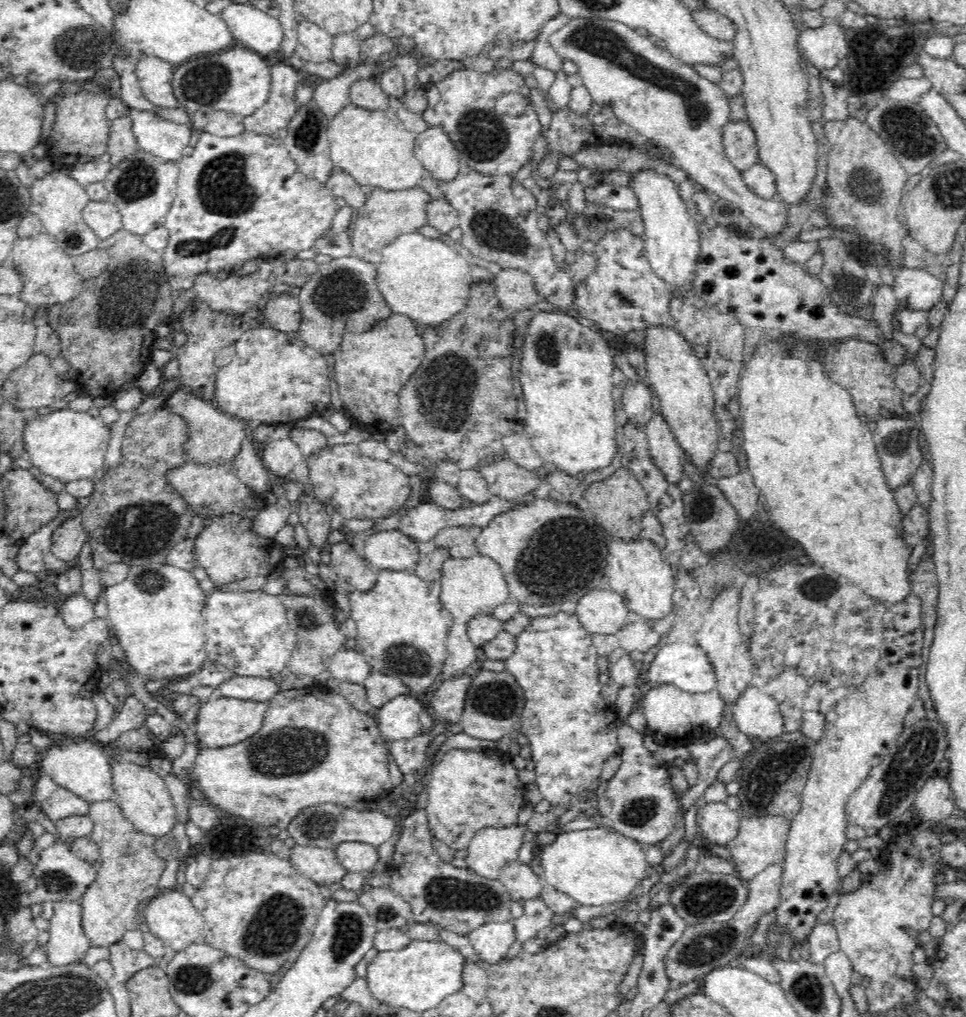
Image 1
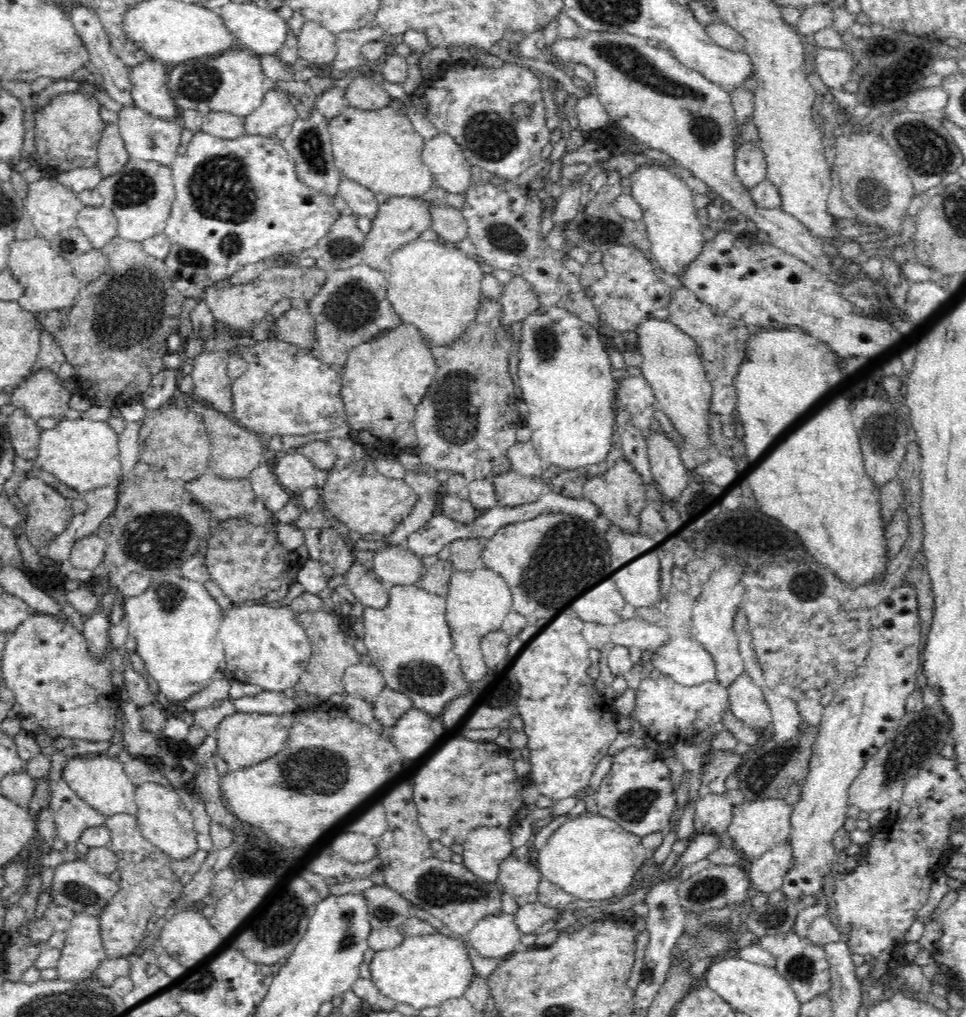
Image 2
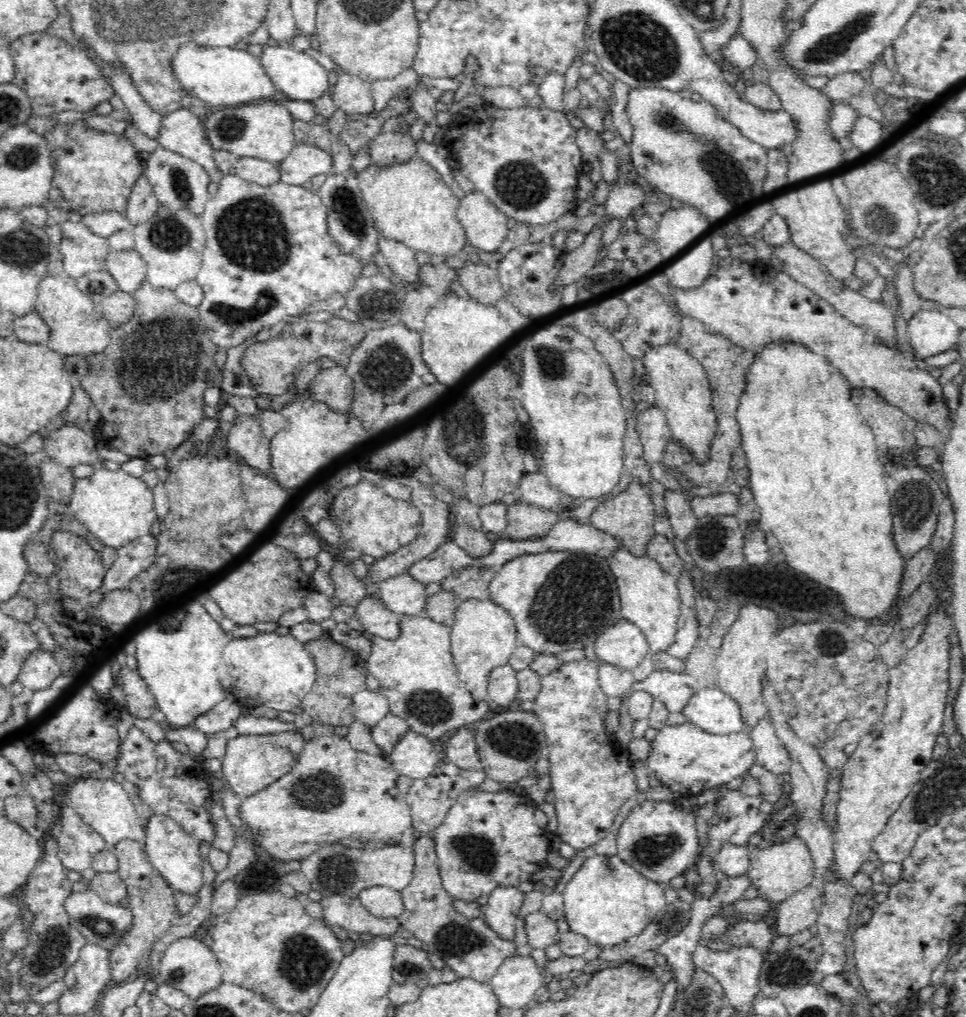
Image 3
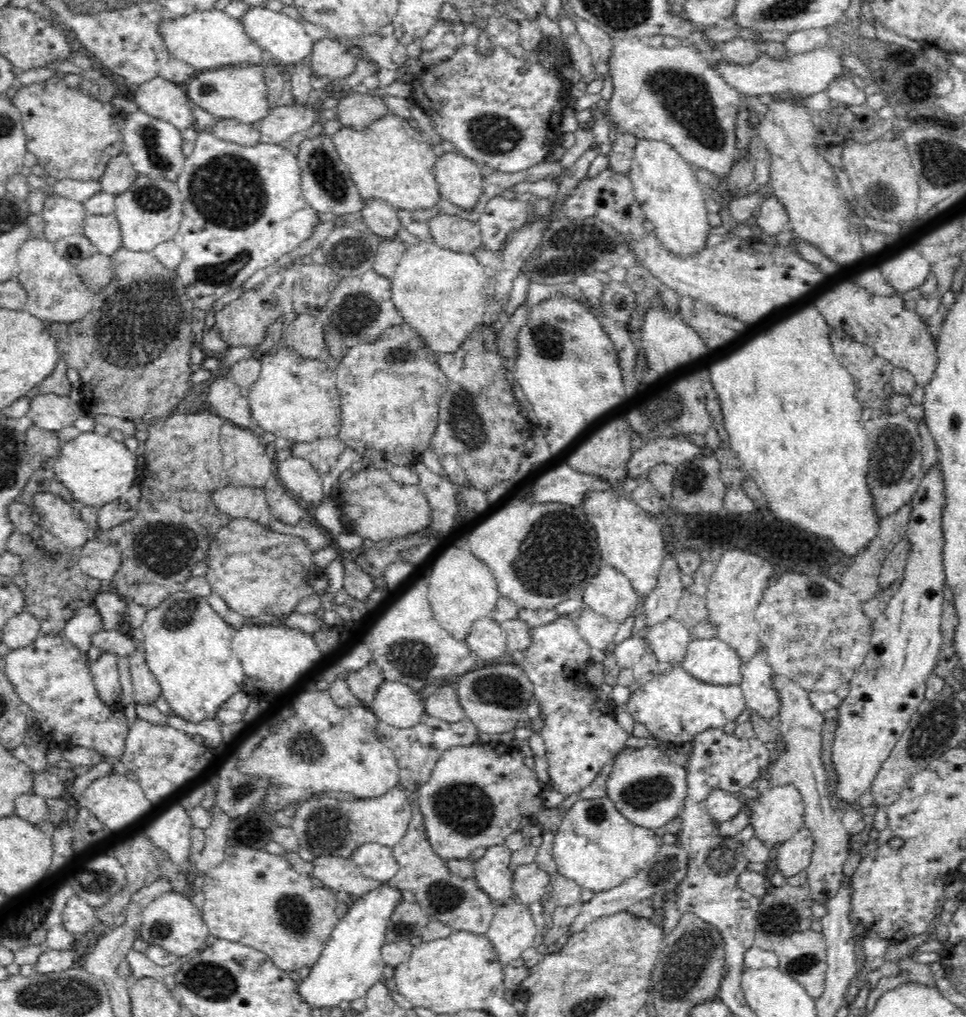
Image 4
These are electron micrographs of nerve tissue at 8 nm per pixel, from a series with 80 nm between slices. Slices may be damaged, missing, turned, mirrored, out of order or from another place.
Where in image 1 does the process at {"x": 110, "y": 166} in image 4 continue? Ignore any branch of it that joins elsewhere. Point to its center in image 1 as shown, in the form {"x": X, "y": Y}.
{"x": 122, "y": 142}

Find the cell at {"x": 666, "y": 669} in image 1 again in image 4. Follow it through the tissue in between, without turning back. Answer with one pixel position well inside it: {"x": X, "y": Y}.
{"x": 710, "y": 661}

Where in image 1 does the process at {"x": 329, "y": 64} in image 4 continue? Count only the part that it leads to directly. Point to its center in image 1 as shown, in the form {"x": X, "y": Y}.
{"x": 313, "y": 44}

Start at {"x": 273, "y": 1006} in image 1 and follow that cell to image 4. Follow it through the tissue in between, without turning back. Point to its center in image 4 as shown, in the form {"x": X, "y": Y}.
{"x": 350, "y": 965}

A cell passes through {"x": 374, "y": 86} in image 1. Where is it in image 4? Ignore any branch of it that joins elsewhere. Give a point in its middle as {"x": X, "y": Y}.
{"x": 355, "y": 112}

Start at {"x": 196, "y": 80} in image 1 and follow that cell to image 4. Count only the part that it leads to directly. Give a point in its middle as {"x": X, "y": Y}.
{"x": 240, "y": 93}

